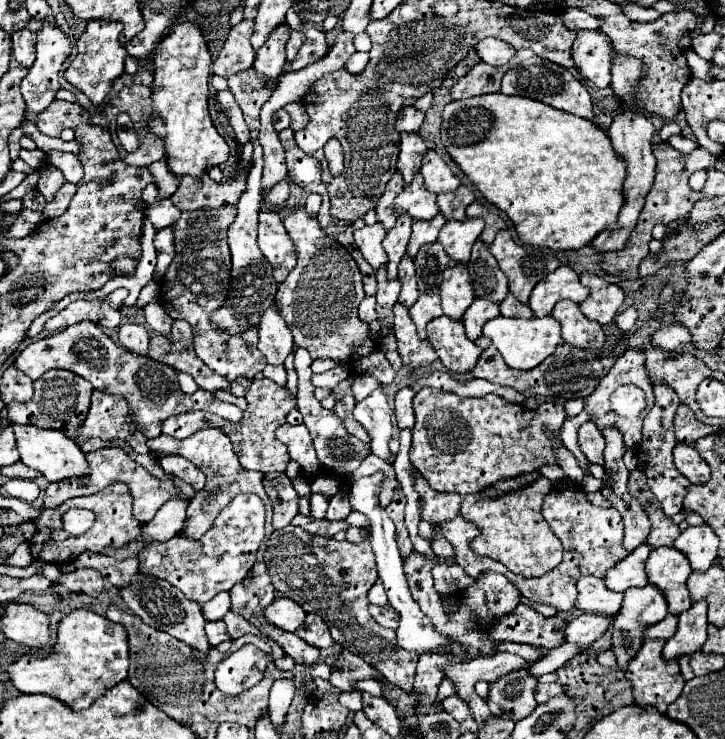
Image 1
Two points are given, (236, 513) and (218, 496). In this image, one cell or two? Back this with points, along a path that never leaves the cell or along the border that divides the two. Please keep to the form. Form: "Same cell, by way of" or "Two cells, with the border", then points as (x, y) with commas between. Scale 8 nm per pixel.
Two cells, with the border (182, 533), (186, 537), (200, 539), (206, 531), (212, 528), (216, 517), (238, 495), (256, 494), (265, 503)

